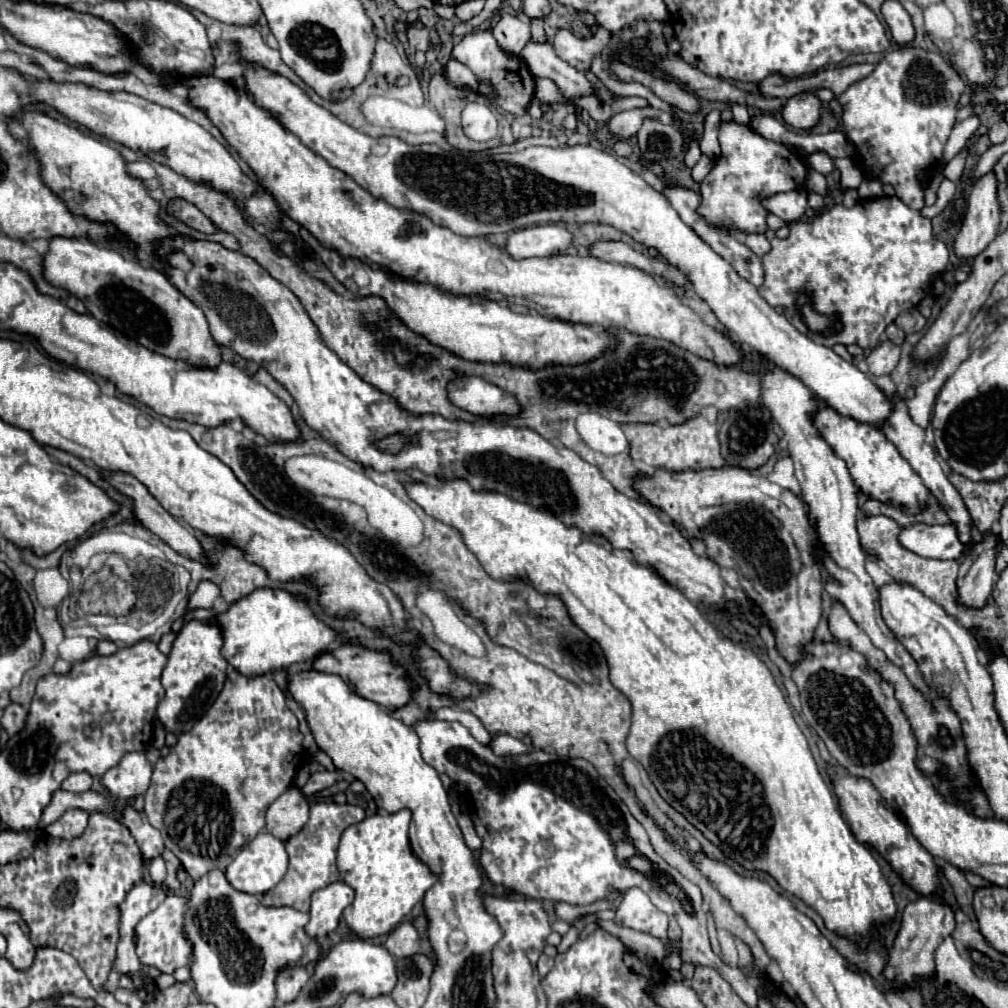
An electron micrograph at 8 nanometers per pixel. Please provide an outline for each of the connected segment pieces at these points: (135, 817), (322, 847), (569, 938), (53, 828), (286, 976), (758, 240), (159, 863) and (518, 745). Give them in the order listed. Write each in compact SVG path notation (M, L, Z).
M125 805L119 815L119 823L131 831L133 839L137 841L137 847L141 849L141 857L145 863L149 863L155 857L161 857L165 849L163 837L153 825L149 825L145 811L137 811L131 805Z
M317 801L309 807L309 821L301 829L301 833L289 837L285 841L285 849L289 855L289 871L285 877L261 897L263 905L273 907L295 907L299 911L309 911L309 897L313 891L327 887L329 883L339 881L339 871L335 867L335 855L339 847L341 833L353 825L365 819L365 811L355 805L337 805L333 801Z
M571 926L569 931L562 936L562 941L557 947L558 952L562 953L567 951L579 939L579 936L580 932L574 926Z
M69 809L55 823L47 825L45 833L53 835L53 837L63 837L63 839L75 839L85 831L87 817L89 817L89 813L83 809Z
M297 967L297 969L281 969L281 973L277 973L277 1005L285 1005L293 999L297 999L297 995L301 993L301 989L305 987L305 983L309 981L309 975L305 971L305 967Z
M757 233L747 235L745 245L747 245L747 247L749 247L757 257L763 257L763 255L765 255L765 253L769 253L769 249L771 249L771 245L769 245L767 237L765 237L765 235L757 235Z
M163 859L151 861L151 865L149 865L149 875L151 875L151 881L153 881L155 885L163 885L163 881L165 881L165 861L163 861Z
M495 733L491 737L489 747L493 749L493 753L497 753L501 757L513 757L513 755L521 755L521 753L529 751L529 747L523 741L509 737L507 733Z

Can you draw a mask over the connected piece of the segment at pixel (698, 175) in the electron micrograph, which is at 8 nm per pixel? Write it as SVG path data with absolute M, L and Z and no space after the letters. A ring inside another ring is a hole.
M701 157L699 161L697 161L697 165L693 167L693 173L691 173L691 177L693 177L693 181L695 183L699 183L707 173L709 173L709 169L713 167L713 161L709 159L709 157Z

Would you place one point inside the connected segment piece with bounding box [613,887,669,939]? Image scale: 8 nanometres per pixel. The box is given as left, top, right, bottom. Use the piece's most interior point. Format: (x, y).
(636, 911)

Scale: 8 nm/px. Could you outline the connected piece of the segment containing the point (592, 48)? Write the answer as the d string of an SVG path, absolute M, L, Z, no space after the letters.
M561 29L561 31L557 31L557 35L553 39L553 47L555 47L555 53L563 61L573 65L575 69L589 71L593 57L599 55L603 49L603 29L587 39L579 39L571 31Z

